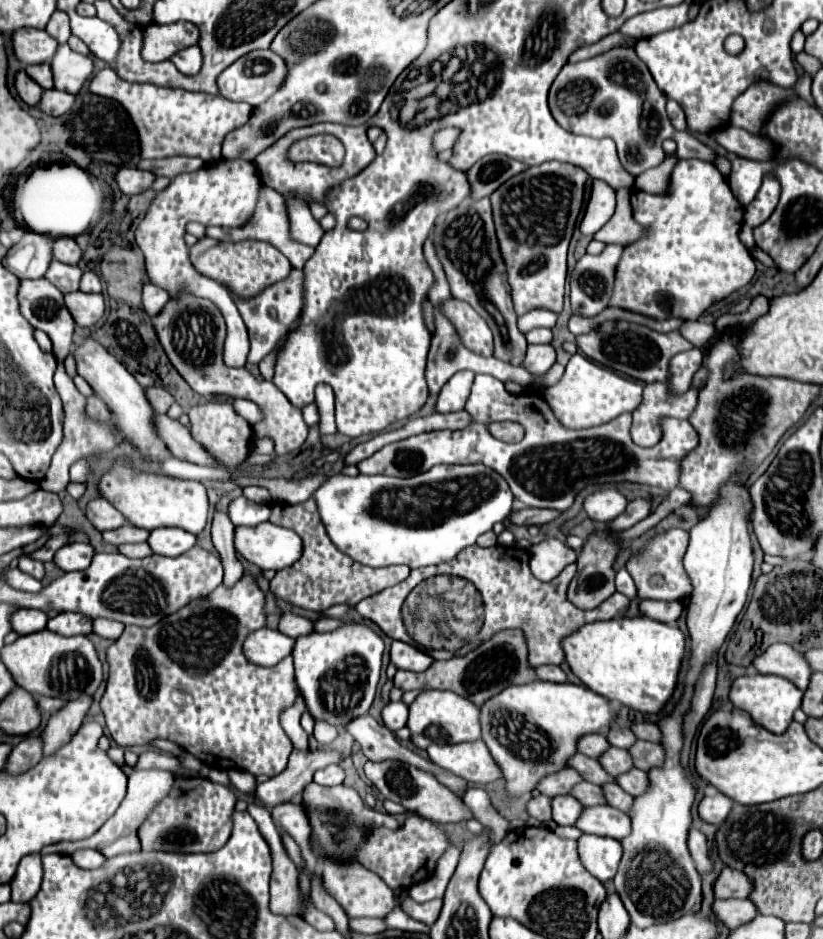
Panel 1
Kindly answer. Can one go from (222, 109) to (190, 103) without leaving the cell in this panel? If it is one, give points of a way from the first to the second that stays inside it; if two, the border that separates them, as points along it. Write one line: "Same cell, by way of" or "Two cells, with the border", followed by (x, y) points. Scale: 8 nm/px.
Same cell, by way of (209, 104), (201, 109)

